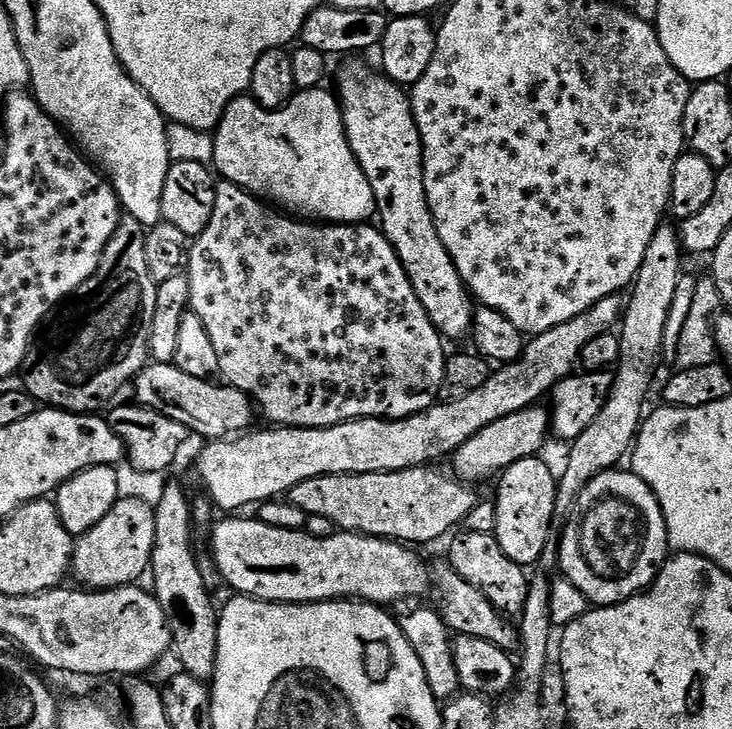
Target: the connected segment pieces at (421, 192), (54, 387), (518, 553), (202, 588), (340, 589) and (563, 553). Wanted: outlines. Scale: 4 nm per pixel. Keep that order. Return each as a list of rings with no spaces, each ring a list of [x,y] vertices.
[[[352,58],[348,60],[349,64],[341,66],[340,73],[336,76],[334,92],[340,101],[340,113],[344,119],[350,150],[358,166],[362,166],[362,174],[366,174],[370,190],[374,190],[378,227],[396,251],[418,302],[424,307],[430,322],[440,332],[441,337],[448,342],[460,340],[463,336],[465,339],[472,327],[474,300],[465,288],[463,278],[452,264],[446,246],[442,246],[442,238],[438,238],[436,223],[430,214],[424,185],[424,147],[412,113],[409,93],[387,76],[383,74],[375,76],[360,60],[362,59]]]
[[[125,215],[121,219],[120,224],[114,230],[114,234],[110,238],[110,242],[106,246],[106,250],[100,255],[98,262],[98,270],[94,270],[94,274],[86,282],[82,282],[82,286],[78,286],[78,290],[74,295],[68,297],[63,304],[59,305],[45,320],[40,324],[31,346],[28,347],[28,353],[24,359],[24,365],[20,367],[19,375],[24,376],[23,391],[29,392],[41,405],[49,408],[63,408],[66,412],[75,412],[77,414],[92,414],[107,402],[111,396],[116,396],[123,390],[124,384],[131,385],[135,381],[136,375],[144,369],[149,363],[148,355],[148,331],[150,330],[150,322],[154,318],[154,302],[156,301],[157,283],[150,278],[150,270],[146,266],[146,242],[144,241],[146,230],[143,226],[130,215]]]
[[[539,455],[522,458],[514,462],[506,471],[500,473],[498,483],[500,489],[494,495],[496,506],[495,538],[498,546],[514,563],[521,566],[539,565],[542,550],[546,550],[546,542],[553,539],[552,515],[558,512],[556,502],[557,477],[552,476],[552,468]]]
[[[168,484],[161,490],[160,497],[154,500],[154,507],[156,513],[154,514],[154,550],[150,565],[150,577],[152,576],[150,588],[166,614],[166,622],[172,635],[171,651],[174,656],[176,652],[179,667],[186,674],[190,674],[193,681],[208,682],[216,672],[216,659],[218,658],[218,608],[217,605],[212,605],[212,598],[208,594],[207,586],[204,585],[206,574],[199,569],[196,560],[197,553],[194,549],[192,550],[194,533],[190,496],[184,493],[182,485]]]
[[[224,518],[224,521],[217,523],[211,530],[210,555],[215,571],[220,571],[220,576],[233,588],[233,593],[241,596],[247,596],[254,600],[266,600],[270,604],[322,604],[333,600],[351,600],[353,602],[367,602],[377,606],[392,606],[388,604],[396,604],[399,600],[408,600],[411,596],[429,595],[430,592],[430,568],[423,564],[418,557],[415,556],[411,547],[405,546],[394,540],[380,540],[377,536],[359,536],[356,532],[337,531],[335,535],[330,537],[322,537],[316,539],[309,536],[304,530],[286,530],[278,526],[266,526],[258,518],[252,520],[236,520],[240,518]]]
[[[608,469],[592,479],[576,503],[576,510],[588,510],[585,516],[576,516],[564,528],[564,537],[559,537],[558,568],[563,579],[574,582],[582,594],[596,606],[620,604],[632,596],[641,595],[656,580],[660,567],[670,556],[668,531],[660,504],[646,482],[631,470]]]

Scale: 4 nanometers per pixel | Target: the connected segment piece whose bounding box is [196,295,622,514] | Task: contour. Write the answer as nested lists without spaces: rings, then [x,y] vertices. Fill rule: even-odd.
[[[619,295],[602,298],[589,312],[570,318],[570,322],[562,322],[562,326],[554,326],[545,332],[535,333],[525,343],[524,353],[513,364],[497,367],[489,375],[478,390],[470,390],[462,396],[448,398],[448,401],[437,402],[431,408],[422,410],[413,416],[401,420],[373,418],[370,420],[351,420],[329,428],[285,428],[283,426],[264,426],[261,432],[249,430],[235,438],[213,440],[203,445],[200,457],[196,460],[196,476],[209,500],[224,514],[236,514],[239,508],[259,506],[267,501],[283,497],[294,486],[306,482],[306,478],[318,478],[330,474],[374,474],[375,472],[397,472],[407,468],[422,468],[435,465],[435,460],[443,456],[451,457],[467,440],[474,438],[478,430],[486,430],[490,422],[498,422],[498,418],[506,418],[506,414],[514,414],[523,408],[533,407],[544,395],[551,393],[556,384],[573,375],[577,367],[580,351],[586,342],[594,342],[594,338],[609,335],[622,319],[622,300]]]

